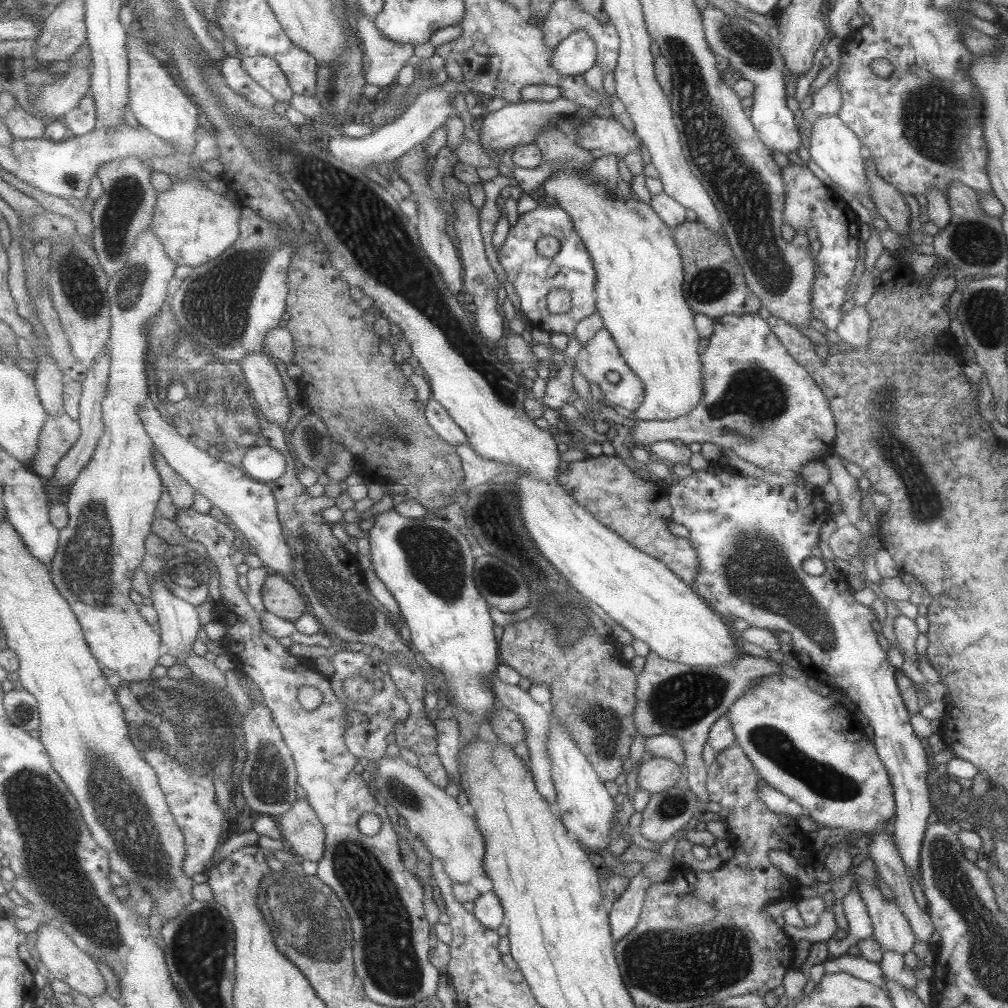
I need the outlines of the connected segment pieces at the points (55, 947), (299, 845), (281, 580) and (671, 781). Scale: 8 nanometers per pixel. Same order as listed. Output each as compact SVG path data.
M47 922L41 924L36 933L35 948L38 950L40 959L45 964L50 976L67 982L73 990L89 999L107 992L107 980L103 978L103 973L99 970L99 964L89 953L79 948L76 941L71 939L60 927Z
M308 798L297 799L280 820L285 843L294 856L321 862L326 853L326 830Z
M270 575L264 582L262 592L268 611L291 622L297 622L310 611L305 595L300 592L298 585L292 584L283 575Z
M659 757L647 758L637 769L637 788L645 789L649 795L657 794L675 786L680 776L679 763Z

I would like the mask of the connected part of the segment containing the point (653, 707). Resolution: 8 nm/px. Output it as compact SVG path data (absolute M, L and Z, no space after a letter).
M650 651L645 656L643 670L637 674L637 706L634 712L637 734L647 737L671 734L681 742L687 770L686 786L697 796L702 812L709 800L706 790L707 765L701 759L701 750L710 726L719 716L726 714L729 705L743 694L751 680L779 673L779 657L768 660L743 654L725 667L690 667L662 660Z

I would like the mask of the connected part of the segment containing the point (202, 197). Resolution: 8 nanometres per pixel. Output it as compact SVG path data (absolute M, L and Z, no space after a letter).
M189 176L181 181L183 183L174 184L173 189L158 194L152 228L165 244L165 251L177 266L187 265L196 269L202 264L219 258L237 242L241 236L242 208L239 208L237 202L226 192L219 195L205 188L200 177L196 180L193 176Z

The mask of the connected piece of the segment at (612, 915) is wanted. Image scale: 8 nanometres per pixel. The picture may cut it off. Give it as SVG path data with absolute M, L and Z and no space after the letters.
M639 872L629 879L627 888L615 898L613 904L609 905L609 924L612 927L614 943L635 928L645 889L649 885L651 885L651 880L643 872Z

